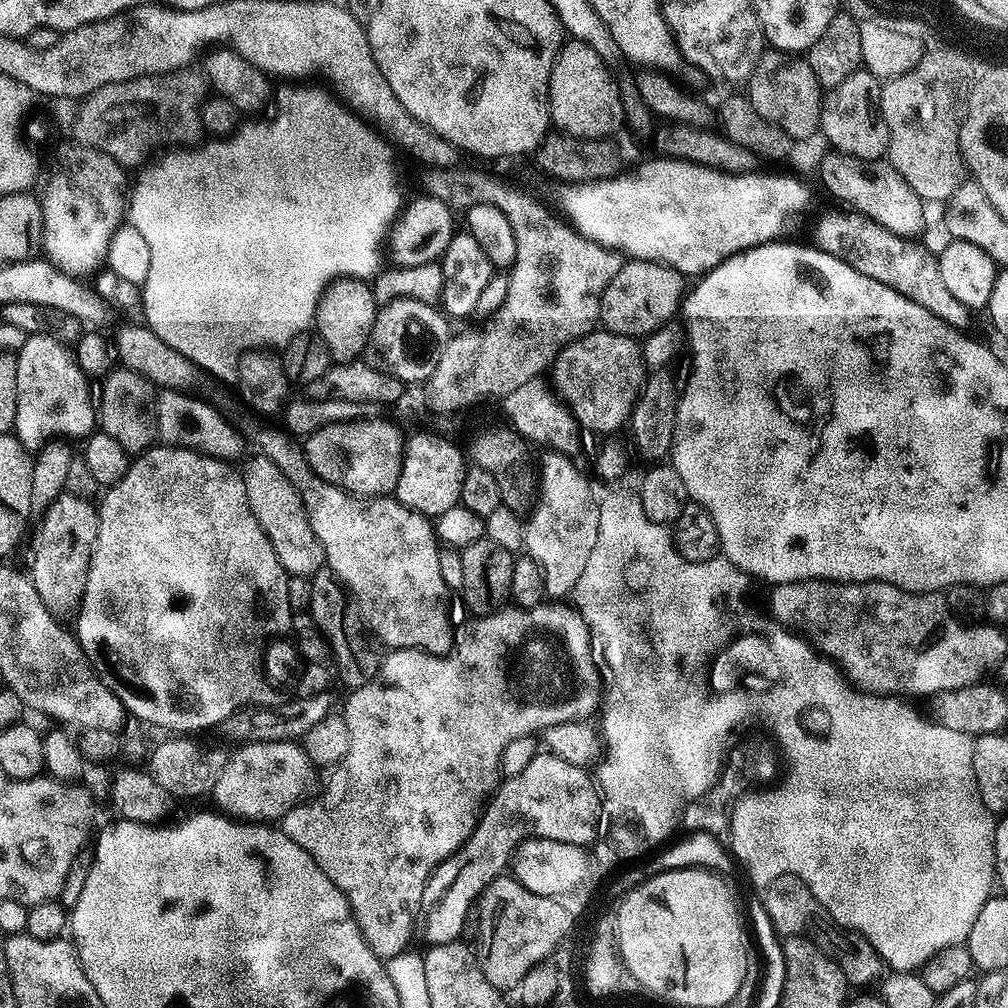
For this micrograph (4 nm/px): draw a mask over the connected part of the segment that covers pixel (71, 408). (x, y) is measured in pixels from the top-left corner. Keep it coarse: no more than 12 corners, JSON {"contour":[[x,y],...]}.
{"contour":[[56,336],[15,353],[29,453],[97,427],[89,377]]}

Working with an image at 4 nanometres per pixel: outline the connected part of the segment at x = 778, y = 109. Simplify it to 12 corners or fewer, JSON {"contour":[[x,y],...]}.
{"contour":[[766,50],[748,100],[793,141],[820,132],[822,89],[807,59]]}

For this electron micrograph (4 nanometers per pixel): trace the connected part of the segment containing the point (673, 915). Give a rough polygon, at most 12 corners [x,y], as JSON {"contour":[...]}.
{"contour":[[649,875],[625,895],[622,958],[673,1000],[719,1002],[744,973],[725,877]]}

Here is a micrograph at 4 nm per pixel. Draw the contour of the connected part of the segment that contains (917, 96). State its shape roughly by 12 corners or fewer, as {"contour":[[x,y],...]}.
{"contour":[[931,47],[880,85],[888,163],[925,202],[966,179],[968,60]]}

